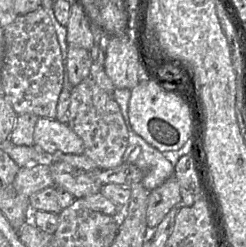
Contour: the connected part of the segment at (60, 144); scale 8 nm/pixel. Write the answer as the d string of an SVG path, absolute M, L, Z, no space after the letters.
M39 117L34 129L34 144L41 150L53 154L83 154L82 139L68 126L56 119Z

